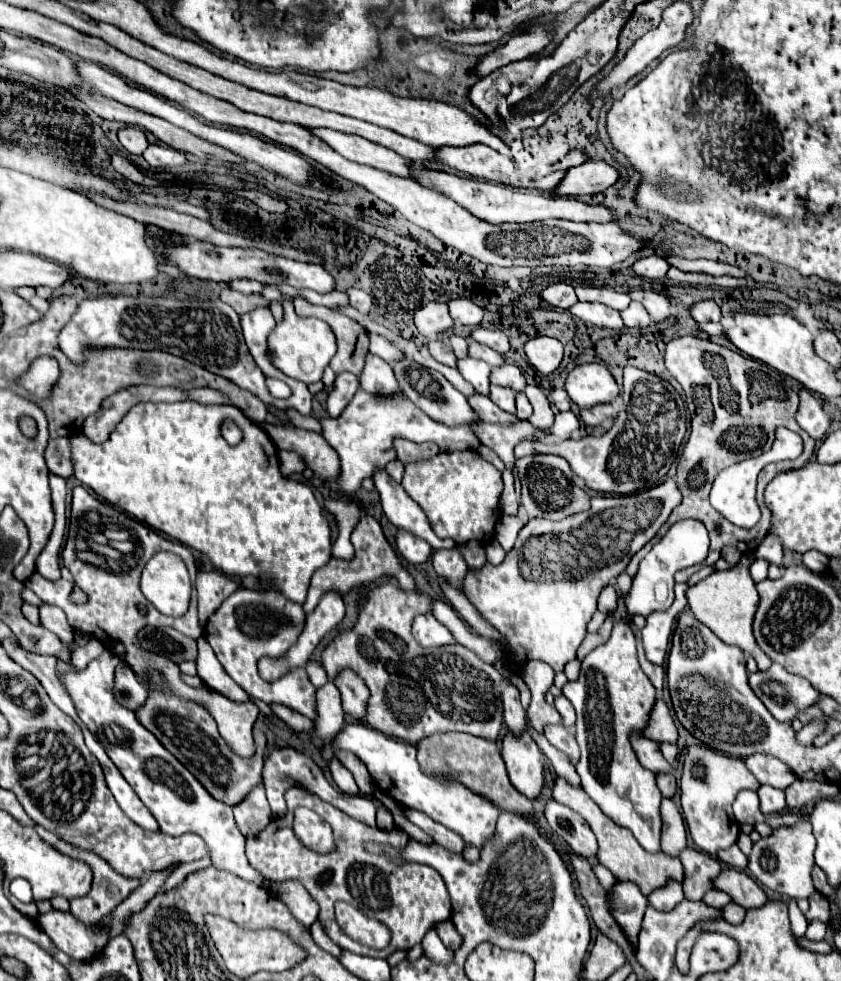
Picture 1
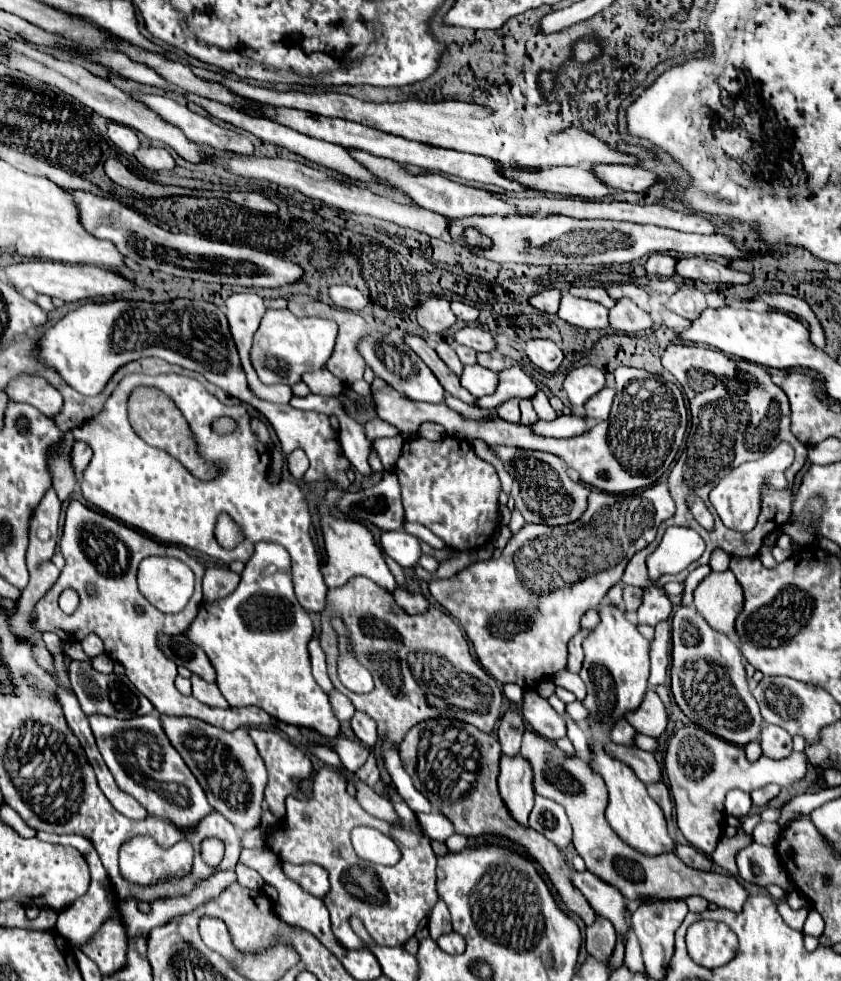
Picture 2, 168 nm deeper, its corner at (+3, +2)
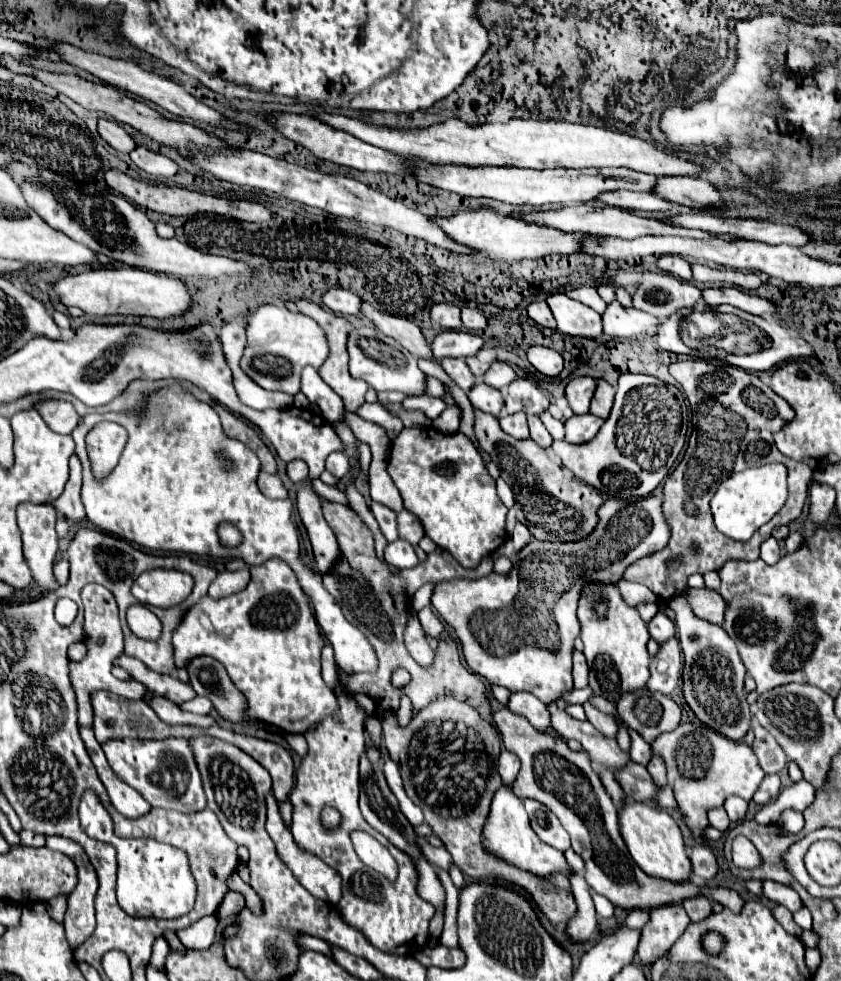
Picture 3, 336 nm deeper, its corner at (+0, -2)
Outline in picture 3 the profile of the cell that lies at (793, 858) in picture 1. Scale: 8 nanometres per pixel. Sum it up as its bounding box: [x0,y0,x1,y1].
[732,837,760,869]

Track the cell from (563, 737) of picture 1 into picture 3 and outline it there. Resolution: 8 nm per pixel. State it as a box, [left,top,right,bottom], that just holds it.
[506,691,550,731]

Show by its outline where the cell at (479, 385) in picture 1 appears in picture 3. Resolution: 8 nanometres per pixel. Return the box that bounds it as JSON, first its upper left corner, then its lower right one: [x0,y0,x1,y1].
[468,381,504,419]

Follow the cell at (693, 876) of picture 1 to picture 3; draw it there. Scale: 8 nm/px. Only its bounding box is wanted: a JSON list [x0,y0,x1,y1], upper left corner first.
[690,845,718,881]

